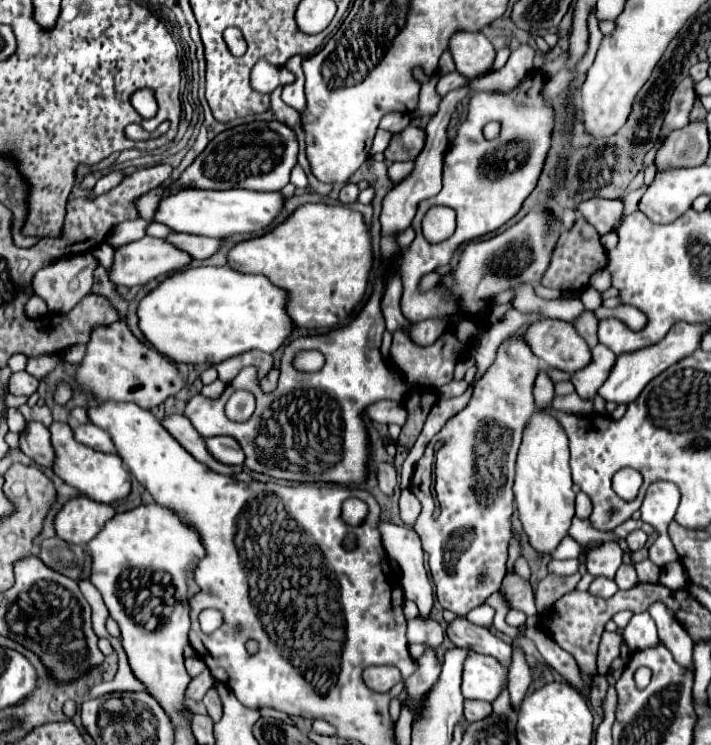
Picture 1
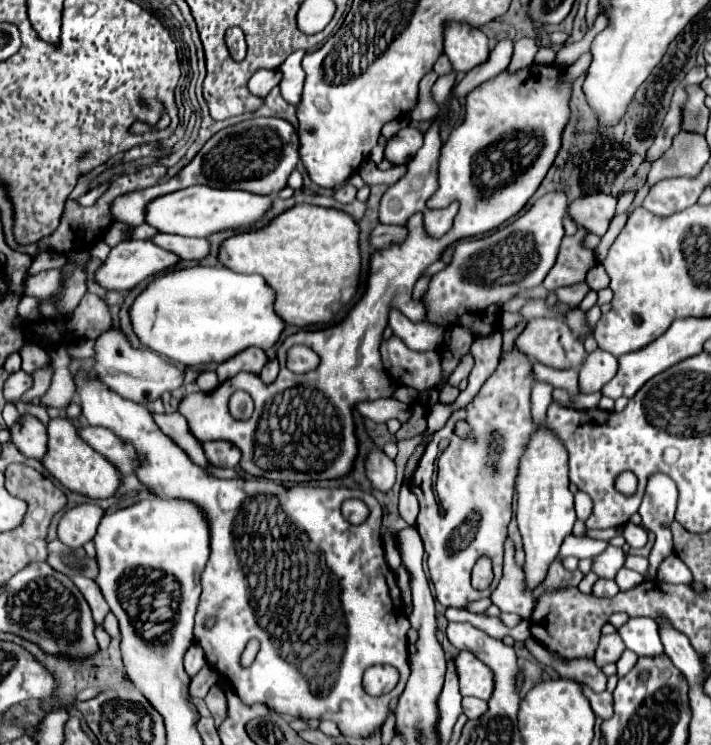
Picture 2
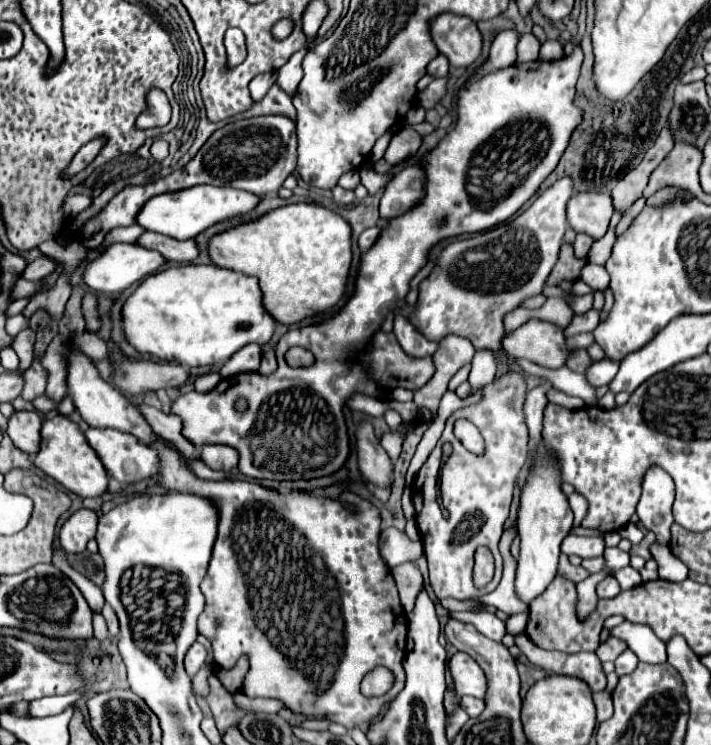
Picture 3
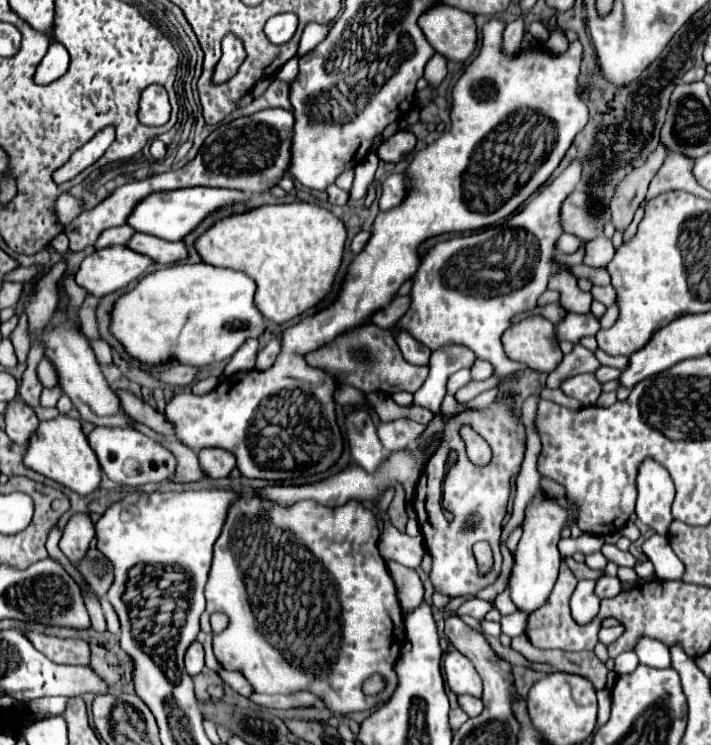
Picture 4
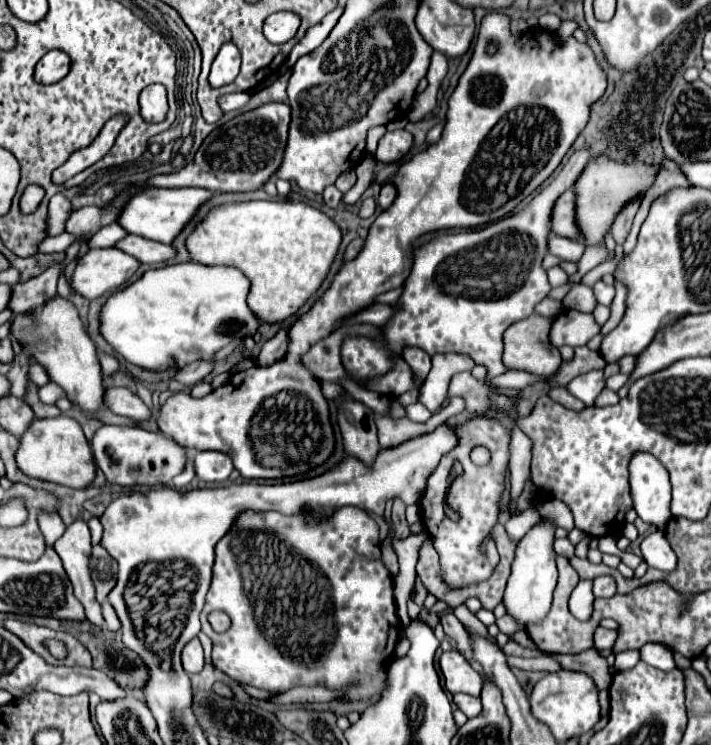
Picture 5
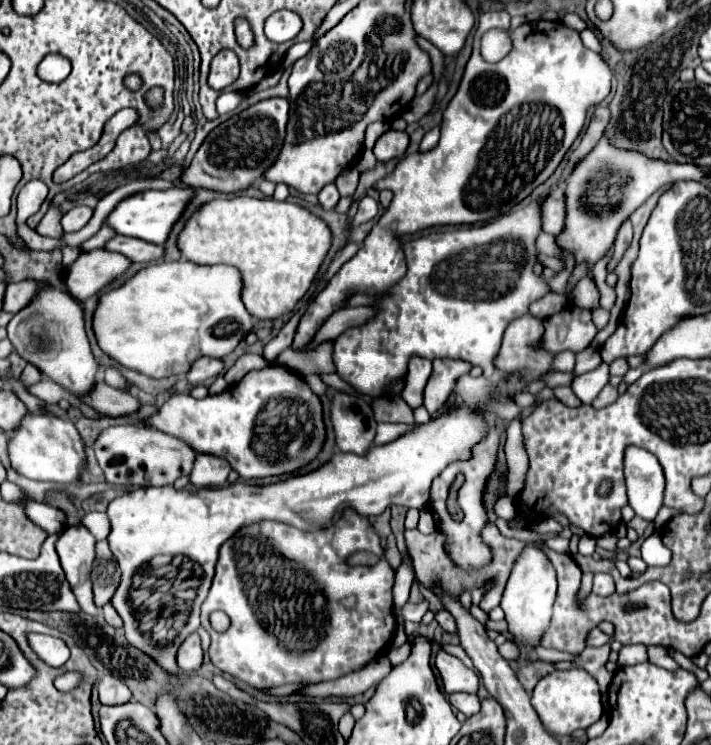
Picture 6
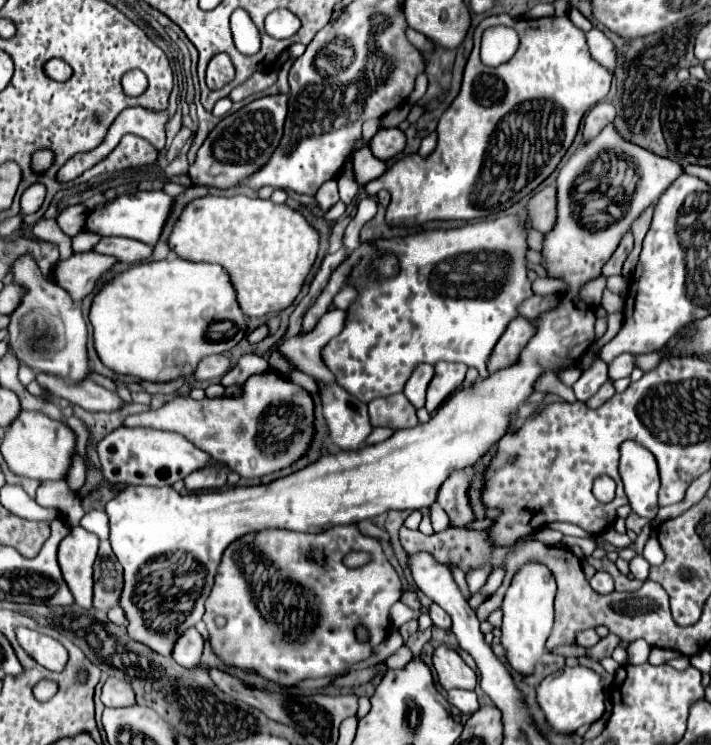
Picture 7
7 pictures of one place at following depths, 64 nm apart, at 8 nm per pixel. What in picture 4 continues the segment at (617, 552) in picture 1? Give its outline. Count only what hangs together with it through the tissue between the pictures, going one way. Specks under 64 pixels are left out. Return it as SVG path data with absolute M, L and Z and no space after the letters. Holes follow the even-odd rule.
M610 544L602 546L602 554L610 562L614 562L616 566L630 566L630 568L634 568L634 564L636 564L636 558L630 552L622 552L622 550L618 550L616 546L610 546Z

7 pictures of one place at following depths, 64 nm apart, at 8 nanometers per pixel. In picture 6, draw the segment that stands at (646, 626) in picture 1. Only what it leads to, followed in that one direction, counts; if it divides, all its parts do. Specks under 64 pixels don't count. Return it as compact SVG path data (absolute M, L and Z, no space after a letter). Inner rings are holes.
M594 628L594 630L590 630L590 634L588 634L588 638L586 638L586 644L588 646L604 646L604 644L608 644L612 638L608 636L608 634L604 634L600 628ZM648 646L648 662L652 662L652 664L656 664L660 668L666 668L669 671L679 669L678 664L668 654L668 650L660 648L660 646Z

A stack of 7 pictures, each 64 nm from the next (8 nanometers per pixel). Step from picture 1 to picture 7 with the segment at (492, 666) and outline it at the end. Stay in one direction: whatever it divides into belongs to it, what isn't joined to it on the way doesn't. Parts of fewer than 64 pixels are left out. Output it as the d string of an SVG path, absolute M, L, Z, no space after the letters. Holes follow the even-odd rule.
M438 646L432 656L432 664L438 672L438 682L444 690L462 688L462 690L474 690L478 684L478 676L472 668L464 664L464 660L456 654L454 648Z

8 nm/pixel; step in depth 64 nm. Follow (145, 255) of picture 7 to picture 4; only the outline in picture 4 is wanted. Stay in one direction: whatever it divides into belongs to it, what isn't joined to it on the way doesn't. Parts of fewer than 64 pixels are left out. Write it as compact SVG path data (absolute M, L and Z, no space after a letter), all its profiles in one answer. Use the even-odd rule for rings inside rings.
M136 232L136 234L132 236L132 240L128 242L128 246L130 246L134 252L146 254L146 256L154 258L156 262L164 264L164 266L188 258L188 248L186 248L184 242L160 240L160 238L156 238L156 236L148 236L148 234L142 234L142 232Z

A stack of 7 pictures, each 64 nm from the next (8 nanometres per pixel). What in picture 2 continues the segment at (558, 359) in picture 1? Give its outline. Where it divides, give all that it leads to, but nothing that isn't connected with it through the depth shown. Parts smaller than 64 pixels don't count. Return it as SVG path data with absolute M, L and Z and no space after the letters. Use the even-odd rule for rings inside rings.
M558 318L530 320L524 332L516 338L516 348L532 360L560 370L578 370L586 358L582 340L572 334L564 320Z

